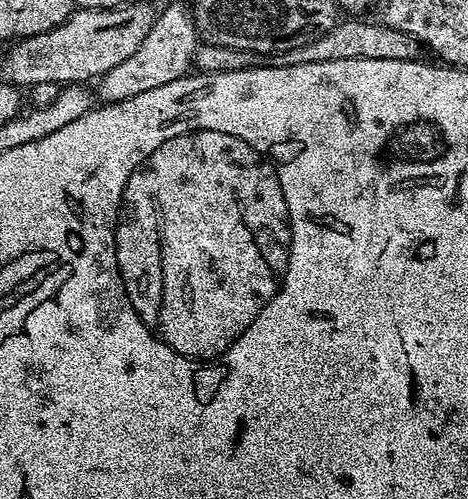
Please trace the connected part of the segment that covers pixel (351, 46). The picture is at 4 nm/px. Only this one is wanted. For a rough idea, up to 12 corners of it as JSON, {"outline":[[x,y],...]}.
{"outline":[[351,16],[270,65],[325,60],[409,60],[409,32]]}

